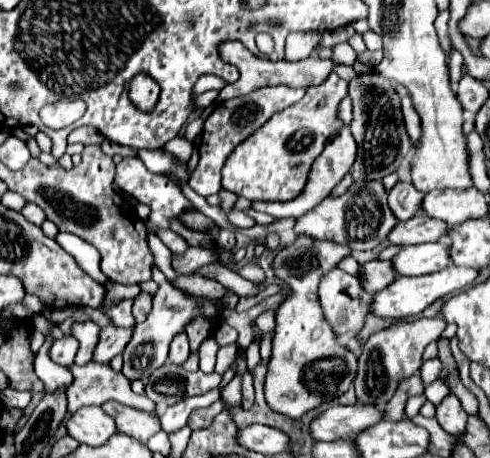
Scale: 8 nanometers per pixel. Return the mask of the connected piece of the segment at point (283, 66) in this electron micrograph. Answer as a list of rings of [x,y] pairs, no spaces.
[[[227,40],[227,42],[221,42],[219,46],[219,54],[225,62],[233,64],[239,68],[241,72],[241,78],[229,86],[225,86],[221,92],[219,92],[219,102],[225,102],[229,98],[237,98],[237,96],[245,96],[257,88],[263,88],[263,86],[275,86],[275,84],[285,84],[285,86],[293,86],[293,88],[309,88],[309,86],[319,86],[321,82],[325,82],[325,78],[329,74],[335,72],[335,66],[337,62],[333,60],[321,60],[319,56],[309,56],[305,60],[299,60],[299,62],[285,62],[285,60],[279,60],[279,62],[269,62],[267,58],[257,58],[253,56],[249,50],[245,50],[245,46],[241,42],[235,42],[235,40]]]

